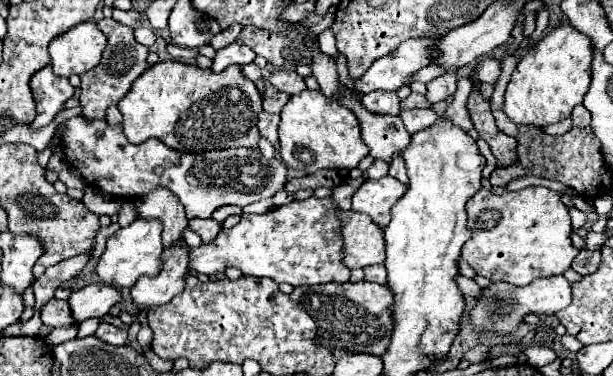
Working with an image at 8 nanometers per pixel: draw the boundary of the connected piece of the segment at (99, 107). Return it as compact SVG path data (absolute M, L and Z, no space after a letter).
M103 18L97 22L99 30L107 36L107 48L103 52L103 58L101 62L81 74L81 96L79 96L79 102L83 106L83 116L89 118L89 120L95 120L95 118L105 118L105 110L107 106L111 104L117 104L131 88L131 84L135 82L135 78L139 78L145 70L147 70L147 46L139 44L135 38L133 38L133 30L129 26L123 26L119 22L115 22L113 18Z

